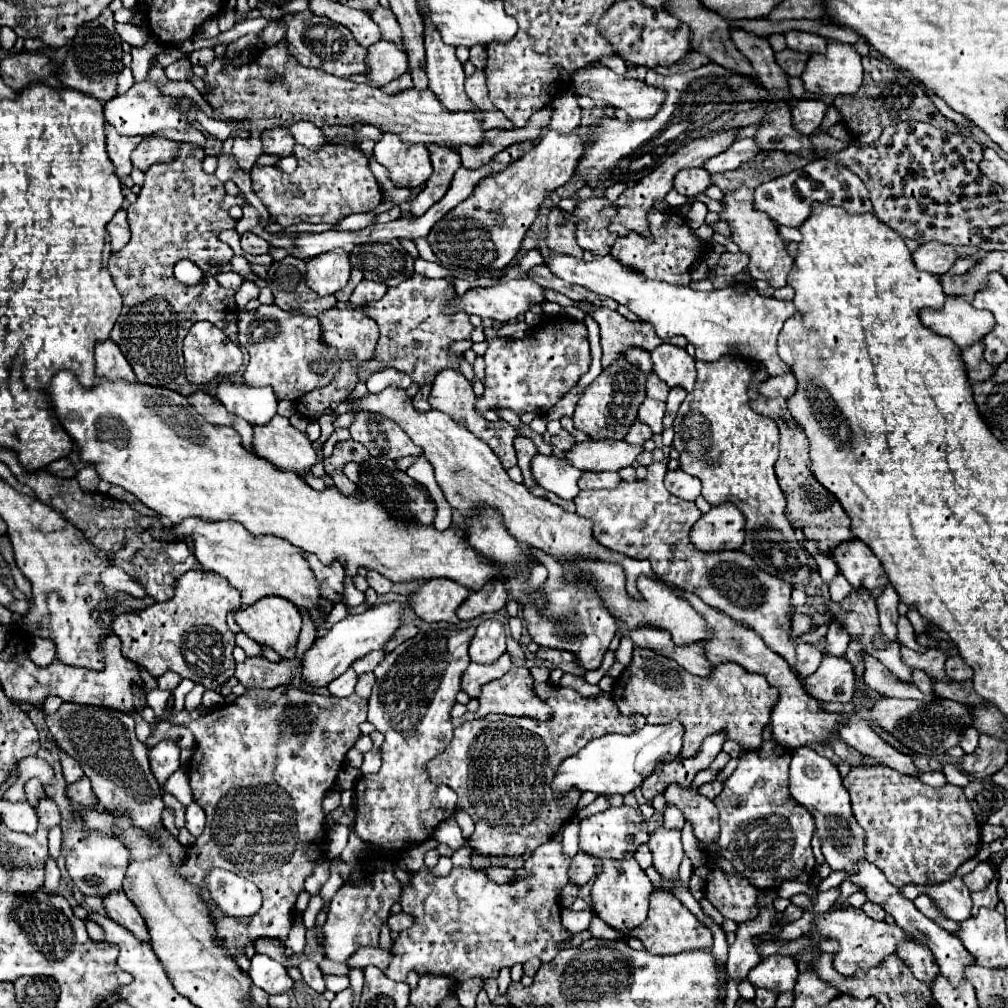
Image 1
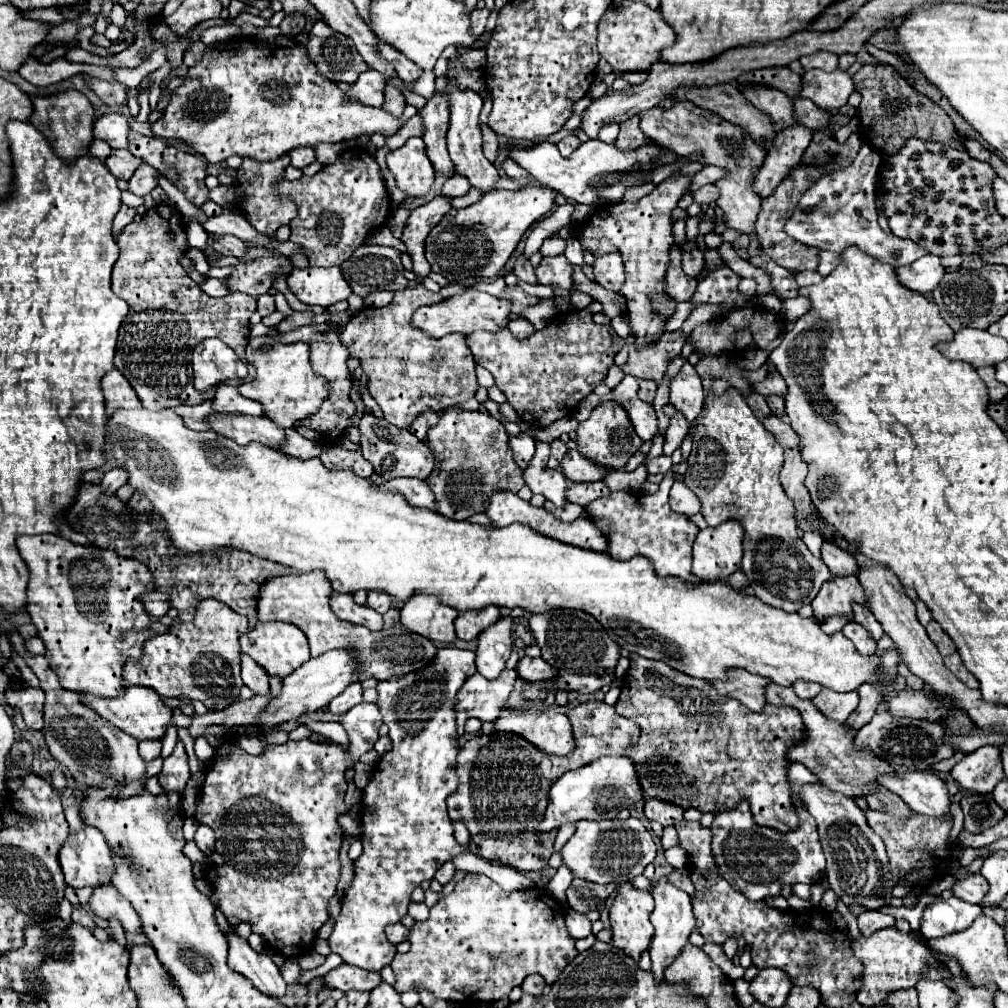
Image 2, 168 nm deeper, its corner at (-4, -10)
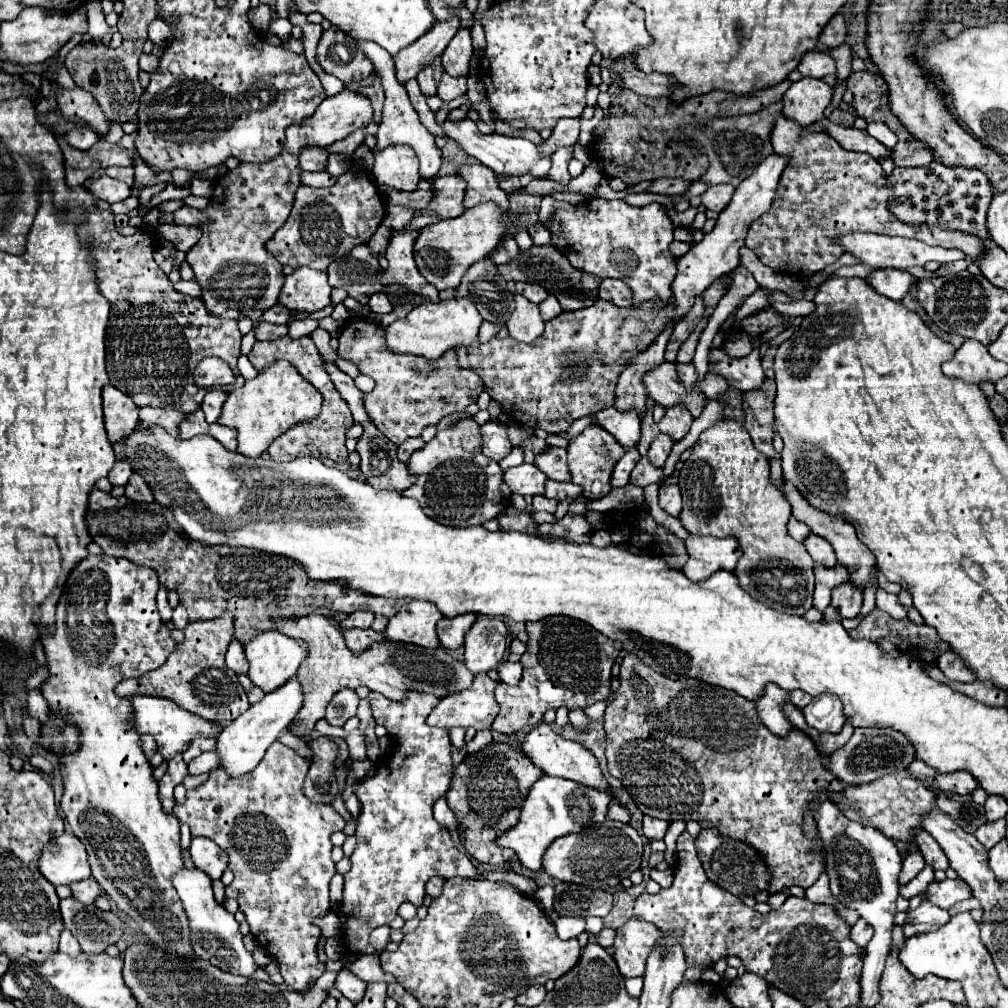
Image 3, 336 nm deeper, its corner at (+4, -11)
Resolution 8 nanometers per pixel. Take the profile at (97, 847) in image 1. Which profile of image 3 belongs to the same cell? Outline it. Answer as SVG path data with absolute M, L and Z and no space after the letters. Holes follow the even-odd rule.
M71 833L51 839L49 845L43 847L37 867L41 875L45 875L45 879L53 885L69 885L91 877L87 851L83 843Z

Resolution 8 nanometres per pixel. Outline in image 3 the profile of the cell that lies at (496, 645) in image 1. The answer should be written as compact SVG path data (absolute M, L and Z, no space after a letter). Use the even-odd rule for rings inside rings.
M479 615L465 635L465 665L477 675L497 669L507 649L507 627L497 617Z

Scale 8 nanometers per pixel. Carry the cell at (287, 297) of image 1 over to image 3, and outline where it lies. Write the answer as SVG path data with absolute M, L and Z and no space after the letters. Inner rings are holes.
M259 323L255 329L255 339L257 341L273 341L287 335L287 325L271 325L271 323Z

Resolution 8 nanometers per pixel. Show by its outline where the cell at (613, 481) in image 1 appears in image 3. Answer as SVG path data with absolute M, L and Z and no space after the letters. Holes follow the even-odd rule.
M557 481L545 483L545 497L549 499L563 501L567 497L579 497L579 495L581 495L581 487L577 487L575 483L557 483Z

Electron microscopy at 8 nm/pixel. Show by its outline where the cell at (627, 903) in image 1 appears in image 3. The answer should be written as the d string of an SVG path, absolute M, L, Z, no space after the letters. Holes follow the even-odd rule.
M631 917L617 931L613 945L613 959L625 979L643 977L645 959L649 957L649 951L657 947L657 939L661 939L661 931L651 923L635 917Z

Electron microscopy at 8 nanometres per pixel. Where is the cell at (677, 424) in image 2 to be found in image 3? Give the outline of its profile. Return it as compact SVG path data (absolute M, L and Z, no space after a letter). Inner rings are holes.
M659 433L659 435L657 435L657 439L651 443L651 449L649 449L649 453L647 453L649 461L651 461L655 467L663 467L665 459L669 457L669 451L671 451L671 447L673 447L673 441L669 439L669 435L663 435L663 433Z

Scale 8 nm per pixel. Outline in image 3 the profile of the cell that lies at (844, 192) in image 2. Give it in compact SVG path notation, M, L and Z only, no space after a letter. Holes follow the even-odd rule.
M849 233L849 235L843 235L839 239L839 243L845 247L847 253L855 255L857 259L861 259L861 263L871 265L875 269L883 269L883 267L905 269L905 267L913 267L913 265L925 265L927 261L937 261L937 263L945 265L945 263L957 261L957 259L965 259L965 253L961 253L957 249L943 249L943 247L927 245L917 239L887 237L887 235L875 235L875 233Z

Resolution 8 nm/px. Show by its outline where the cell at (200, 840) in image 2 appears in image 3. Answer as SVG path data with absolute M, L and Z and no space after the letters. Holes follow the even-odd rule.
M195 837L191 841L189 853L191 853L195 867L199 867L207 875L211 875L211 879L221 879L221 875L227 869L227 863L229 863L229 857L225 855L225 851L221 851L221 847L217 847L211 839Z

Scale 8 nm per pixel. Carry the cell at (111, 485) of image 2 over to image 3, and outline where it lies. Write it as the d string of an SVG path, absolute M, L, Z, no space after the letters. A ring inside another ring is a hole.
M117 461L115 467L113 467L113 471L109 473L109 481L111 481L113 485L125 485L125 483L129 481L131 473L133 473L133 471L131 471L131 467L129 467L127 461Z

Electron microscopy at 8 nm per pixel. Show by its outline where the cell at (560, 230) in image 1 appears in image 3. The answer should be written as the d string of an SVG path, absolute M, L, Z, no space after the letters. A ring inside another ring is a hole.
M517 283L517 293L523 295L525 299L529 299L535 305L539 305L549 295L543 287L539 287L535 283Z

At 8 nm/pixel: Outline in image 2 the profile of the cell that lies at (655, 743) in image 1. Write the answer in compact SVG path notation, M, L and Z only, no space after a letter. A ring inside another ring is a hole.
M603 756L577 770L565 772L553 782L549 806L537 830L549 832L553 828L561 828L565 822L577 820L611 820L621 808L631 808L639 800L645 800L645 796L637 778L635 762L625 756Z

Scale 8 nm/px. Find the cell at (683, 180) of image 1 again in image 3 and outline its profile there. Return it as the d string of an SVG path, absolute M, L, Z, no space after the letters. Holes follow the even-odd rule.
M713 185L713 187L709 187L701 195L703 197L703 205L707 209L715 211L715 213L721 213L729 205L733 193L735 193L735 187L729 187L729 185Z

